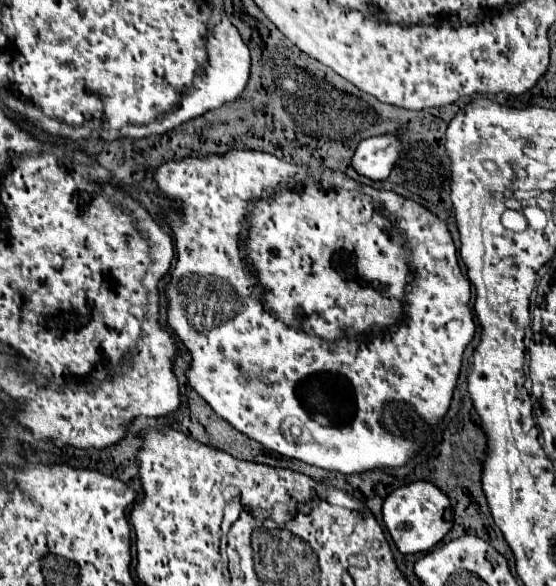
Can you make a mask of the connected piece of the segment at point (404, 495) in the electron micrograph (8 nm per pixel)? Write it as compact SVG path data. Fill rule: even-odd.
M416 481L392 491L382 505L384 525L402 555L412 555L420 551L430 551L442 537L450 531L450 499L432 483Z

